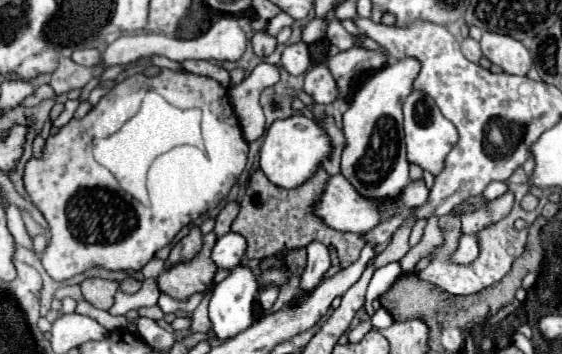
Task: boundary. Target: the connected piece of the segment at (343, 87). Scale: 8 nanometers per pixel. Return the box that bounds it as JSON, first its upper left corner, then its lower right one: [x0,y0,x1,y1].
[328,48,388,98]

